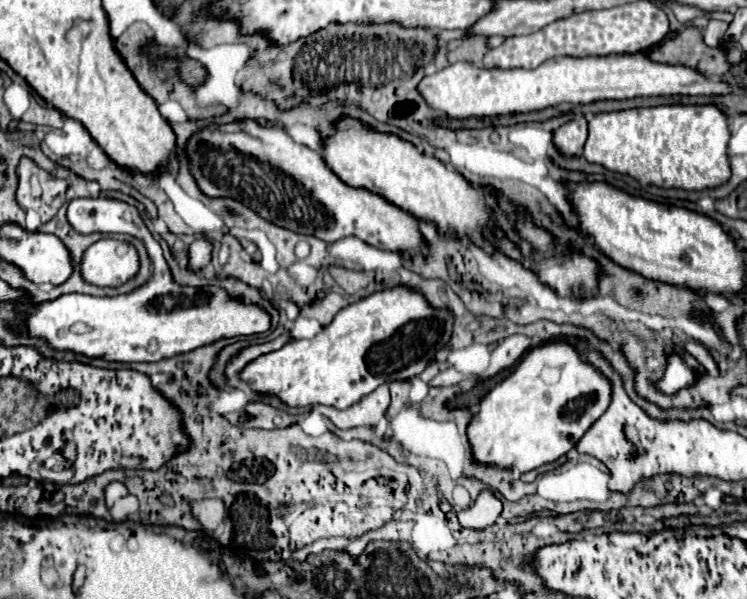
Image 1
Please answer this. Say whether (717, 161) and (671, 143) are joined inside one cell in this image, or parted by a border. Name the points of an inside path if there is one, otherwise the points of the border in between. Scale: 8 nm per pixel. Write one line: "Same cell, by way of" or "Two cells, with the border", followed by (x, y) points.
Same cell, by way of (689, 160)

